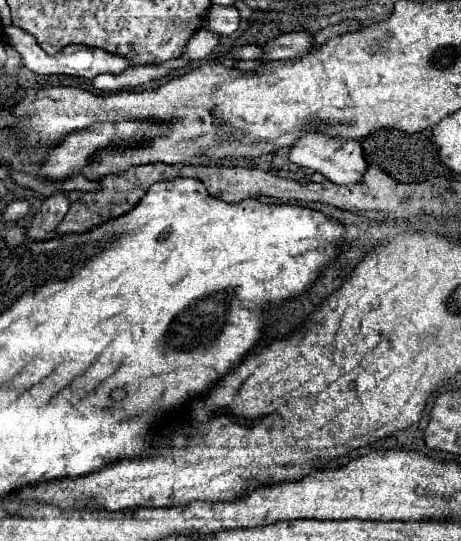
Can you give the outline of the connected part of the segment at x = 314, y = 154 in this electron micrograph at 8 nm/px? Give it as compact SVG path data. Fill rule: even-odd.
M307 131L295 145L289 147L289 161L301 167L309 167L313 171L321 171L329 181L337 185L349 185L361 181L361 175L367 167L361 151L361 143L357 139L337 139L321 131Z

